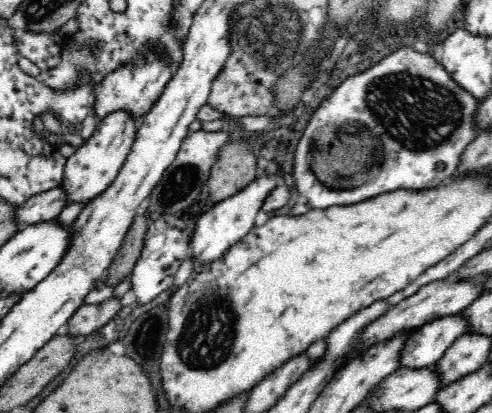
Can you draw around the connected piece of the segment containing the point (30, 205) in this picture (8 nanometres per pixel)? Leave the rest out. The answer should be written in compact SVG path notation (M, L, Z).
M63 186L38 193L17 208L20 227L40 221L51 221L67 203L67 192Z

